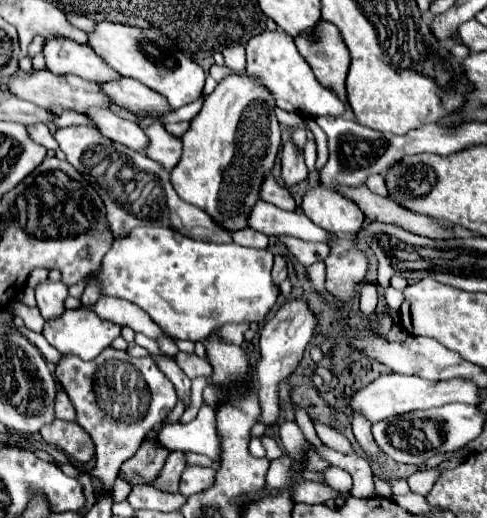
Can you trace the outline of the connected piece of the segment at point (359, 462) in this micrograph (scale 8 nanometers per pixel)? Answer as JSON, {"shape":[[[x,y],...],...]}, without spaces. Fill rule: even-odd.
{"shape":[[[319,446],[317,454],[331,466],[343,468],[345,472],[351,474],[353,478],[353,496],[357,498],[369,498],[375,496],[375,488],[373,488],[373,472],[371,466],[365,458],[357,456],[355,452],[351,454],[341,454],[329,446]]]}

